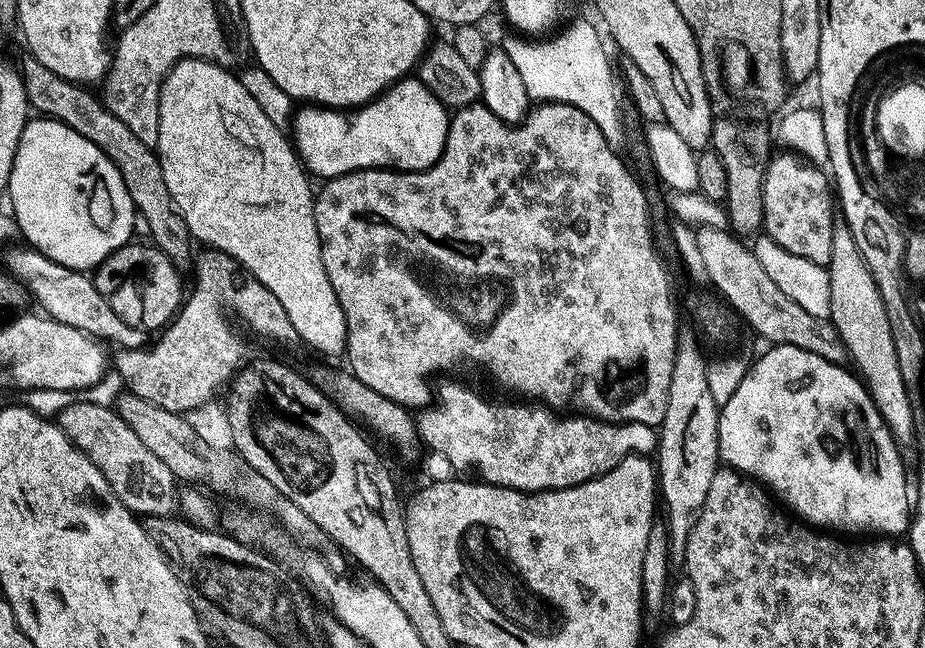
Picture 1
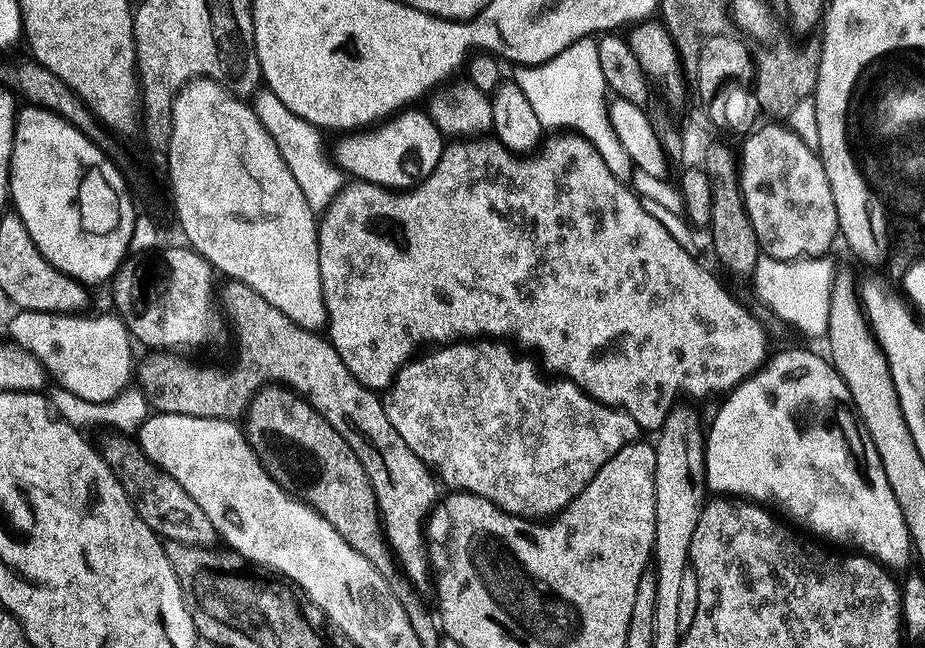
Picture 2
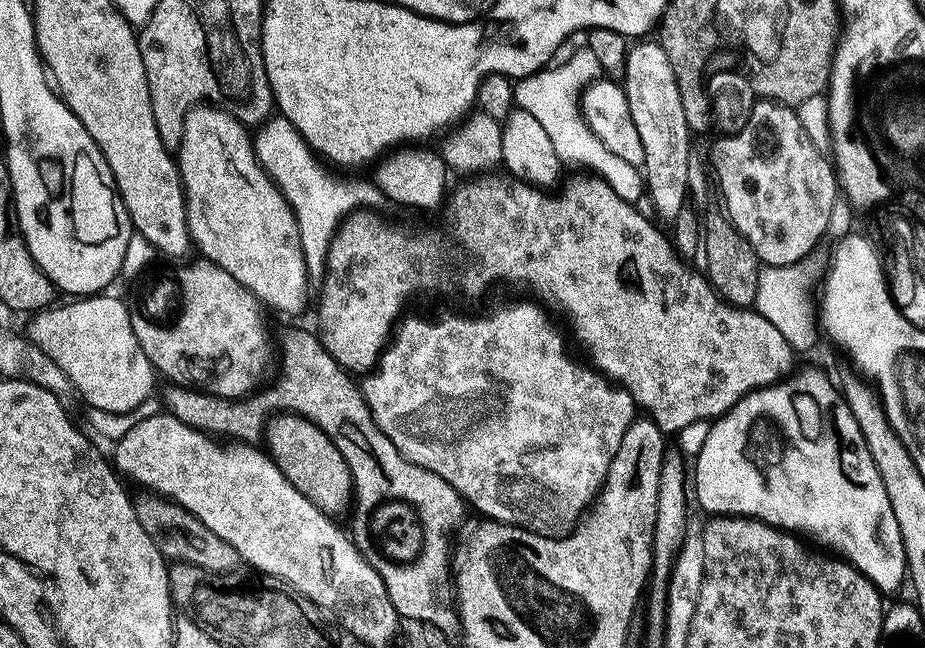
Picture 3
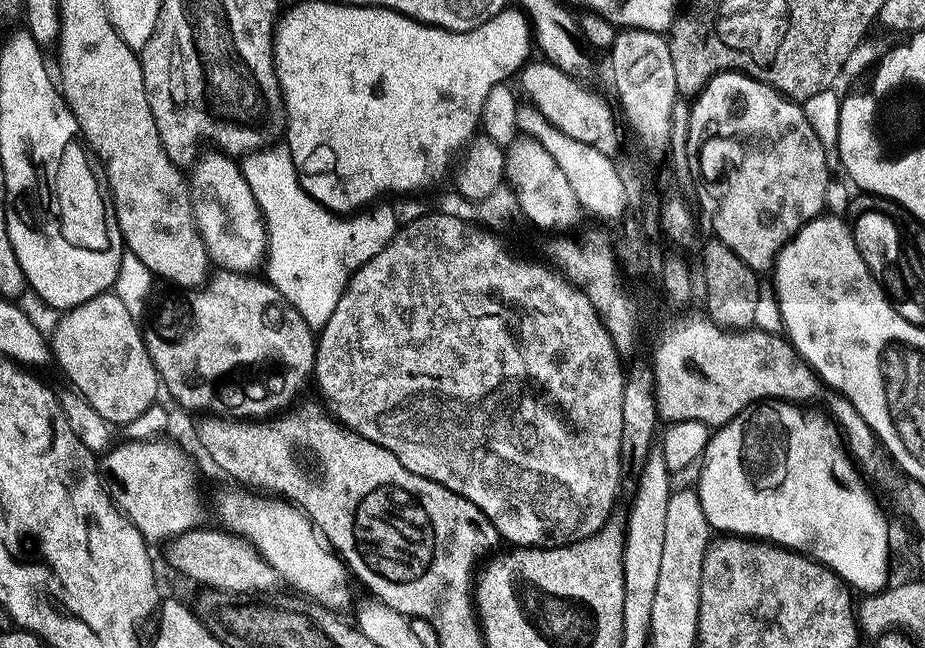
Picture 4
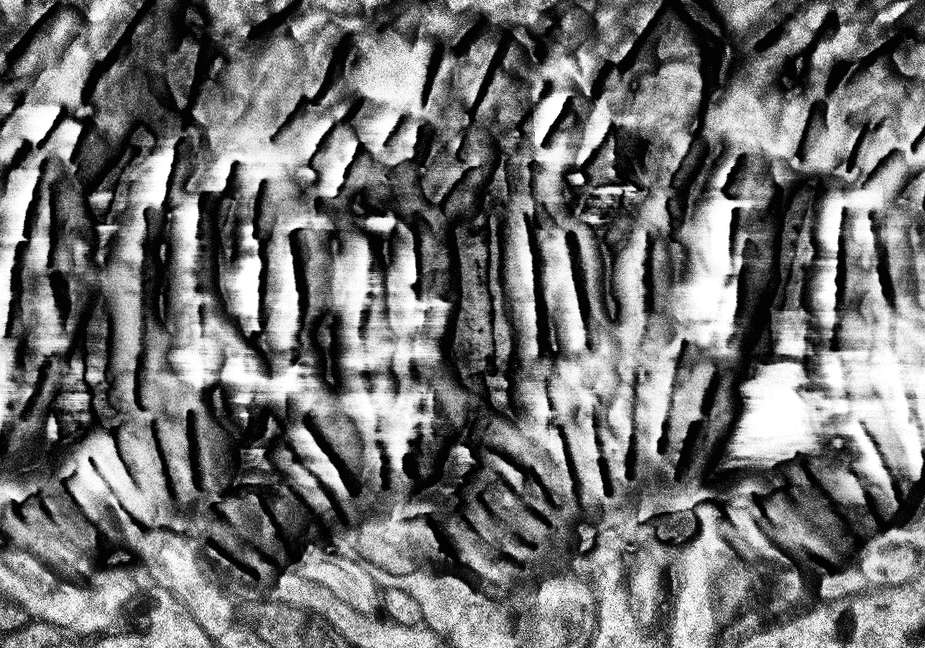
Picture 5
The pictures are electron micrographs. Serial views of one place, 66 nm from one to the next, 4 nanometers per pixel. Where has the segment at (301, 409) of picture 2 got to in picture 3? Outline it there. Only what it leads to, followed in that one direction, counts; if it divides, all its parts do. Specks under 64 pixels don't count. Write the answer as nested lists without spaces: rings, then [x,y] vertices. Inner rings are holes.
[[[280,414],[269,423],[266,429],[267,439],[276,440],[276,444],[288,456],[300,455],[296,464],[279,465],[282,474],[305,495],[314,506],[323,509],[326,504],[337,504],[340,508],[348,509],[354,502],[354,485],[352,483],[352,471],[342,458],[338,446],[326,433],[323,432],[311,420],[305,420],[304,417],[295,414]],[[320,448],[325,448],[332,456],[316,456]]]

